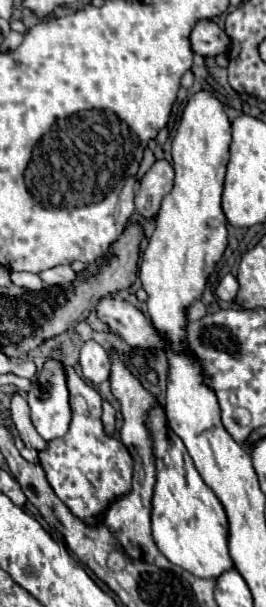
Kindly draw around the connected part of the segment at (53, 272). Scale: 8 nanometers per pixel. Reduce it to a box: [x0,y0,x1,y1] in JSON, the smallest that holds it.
[40,265,76,285]

